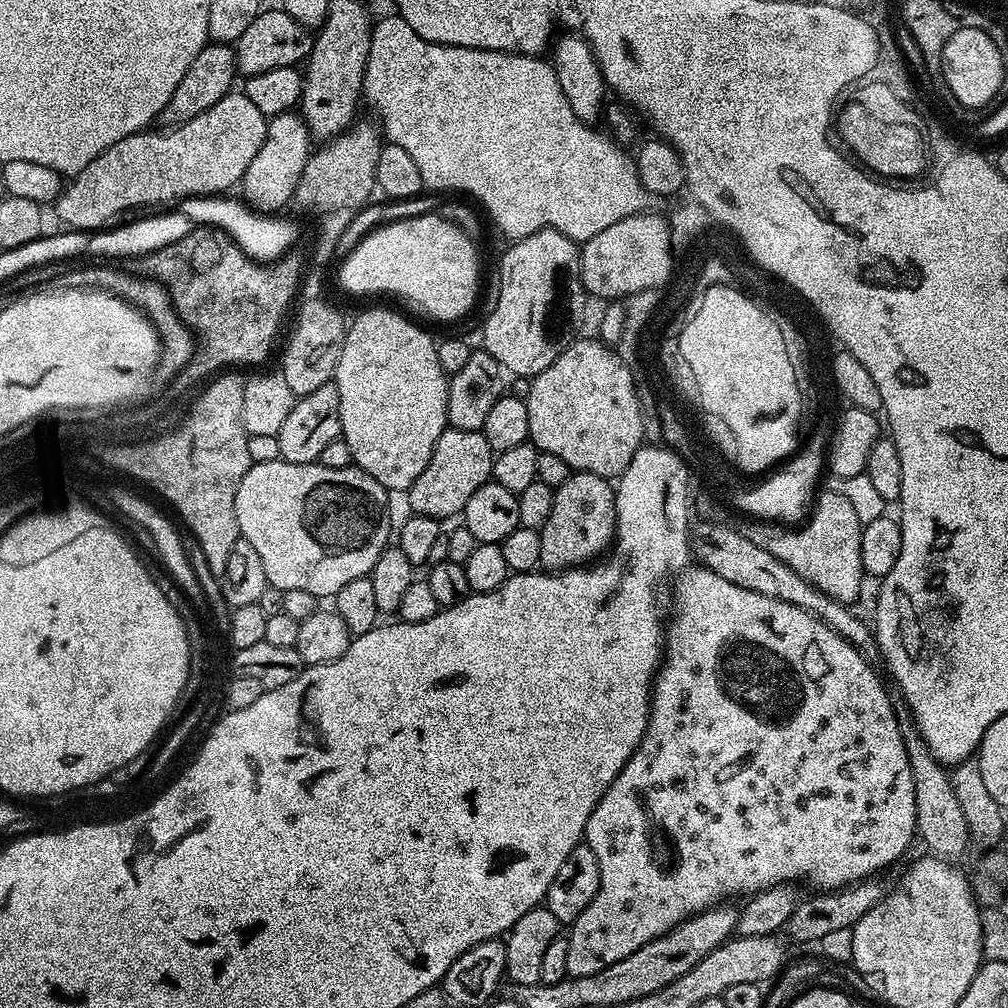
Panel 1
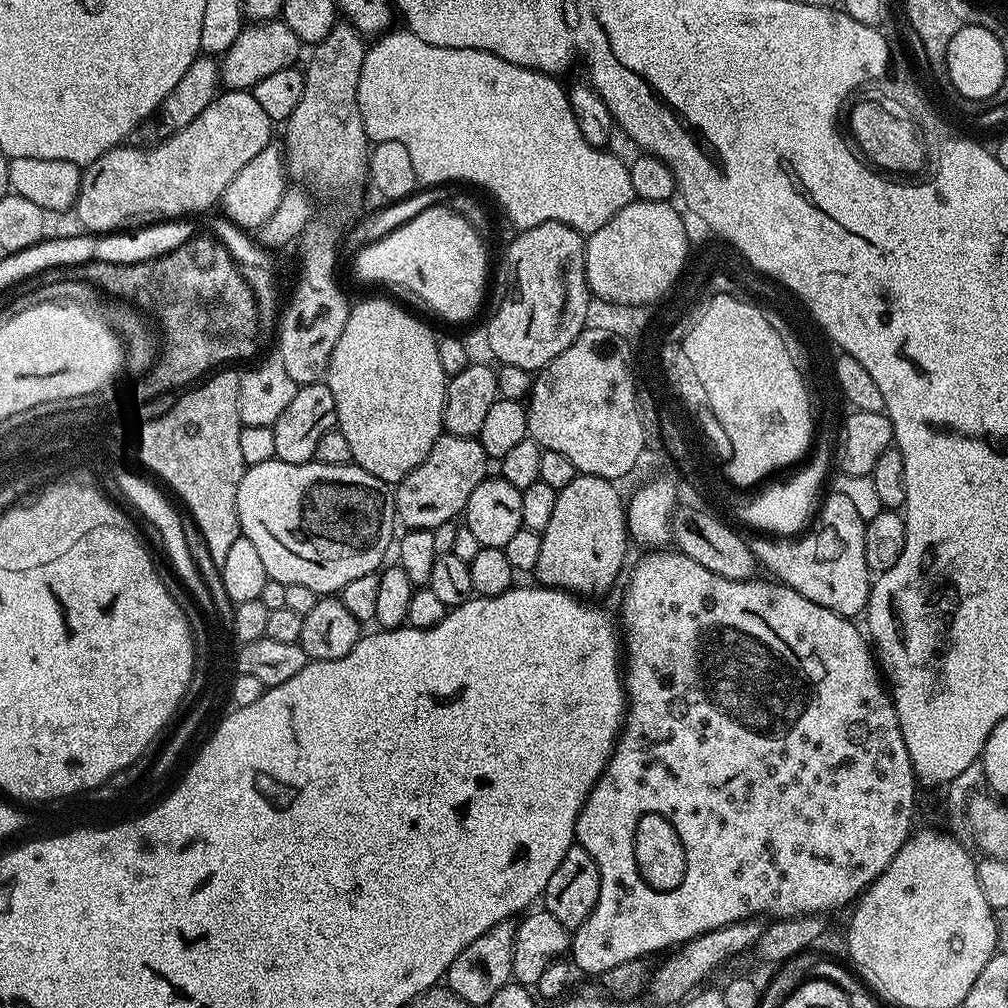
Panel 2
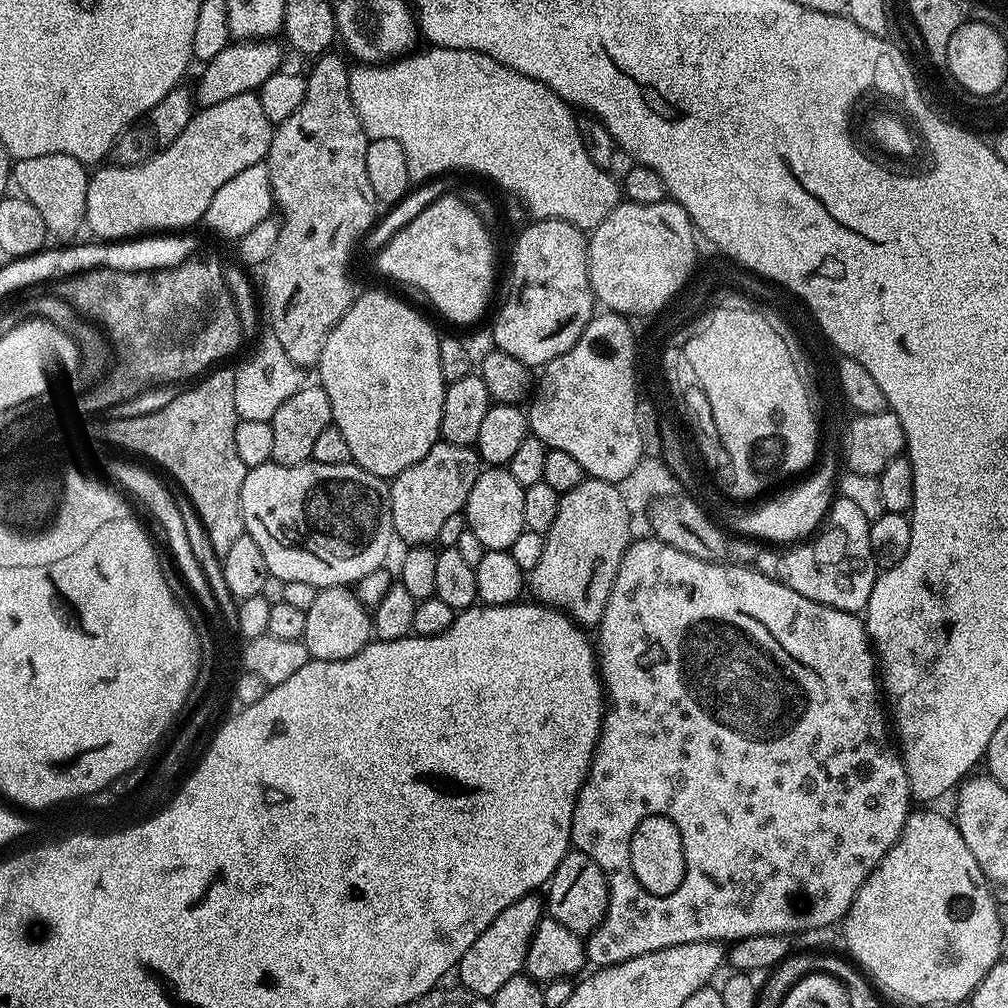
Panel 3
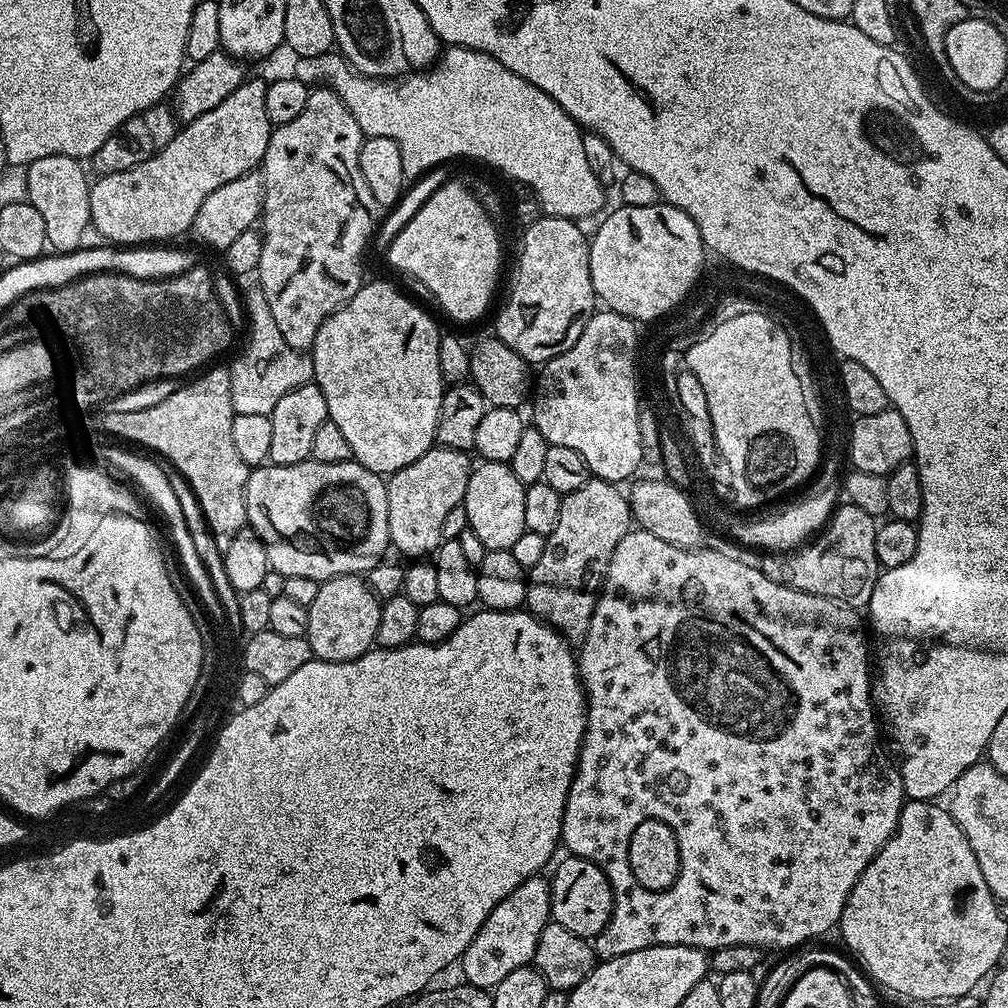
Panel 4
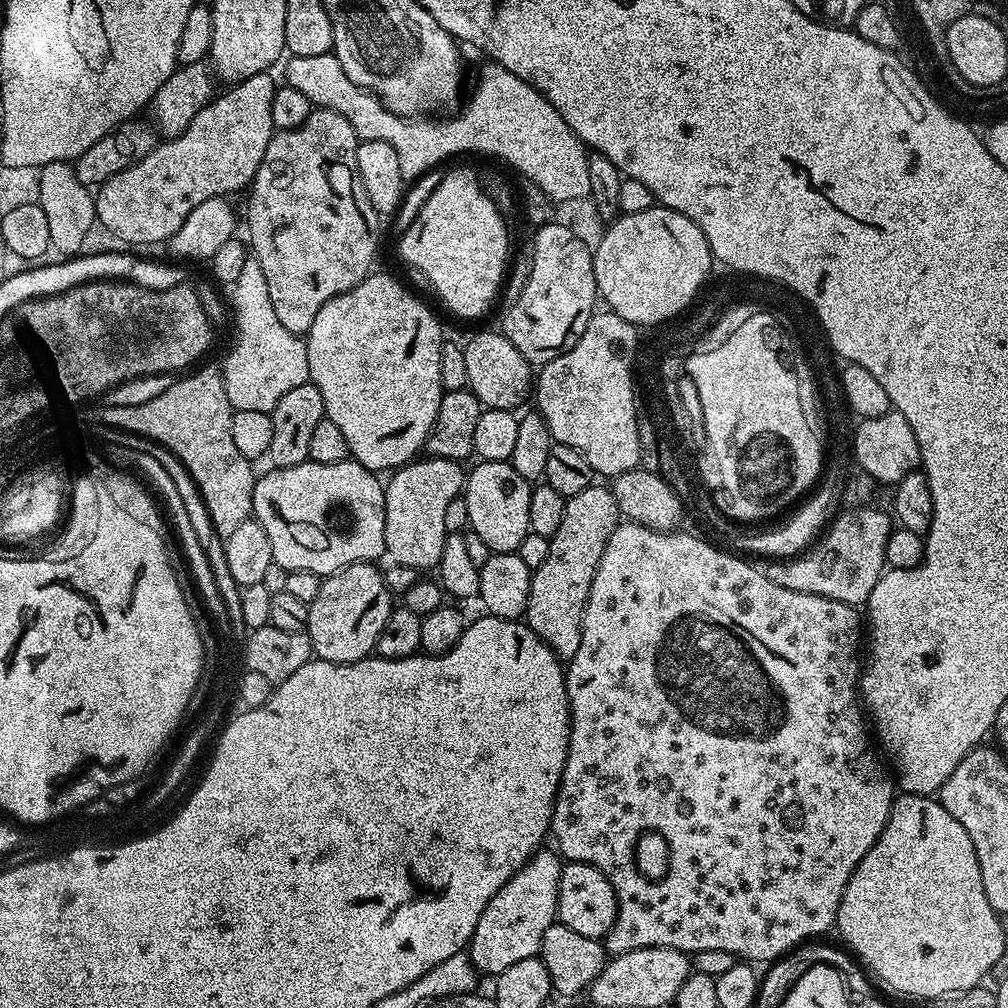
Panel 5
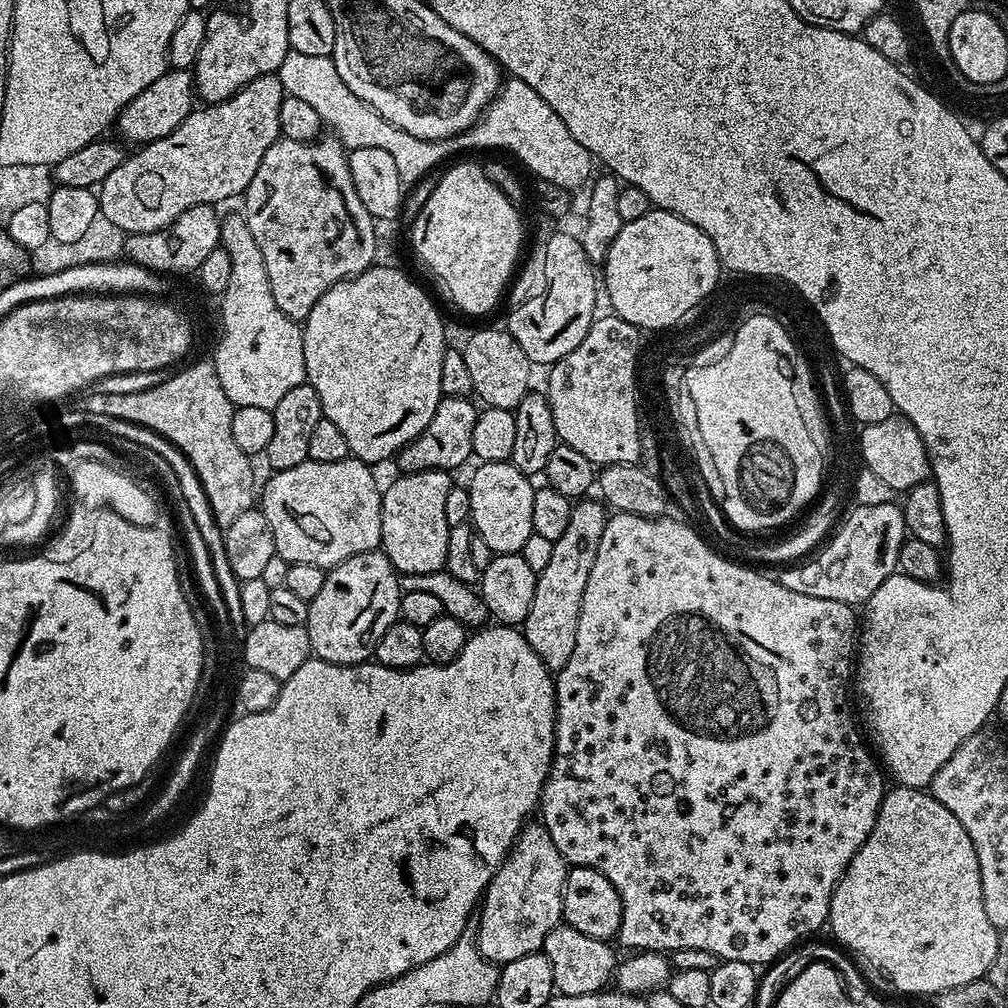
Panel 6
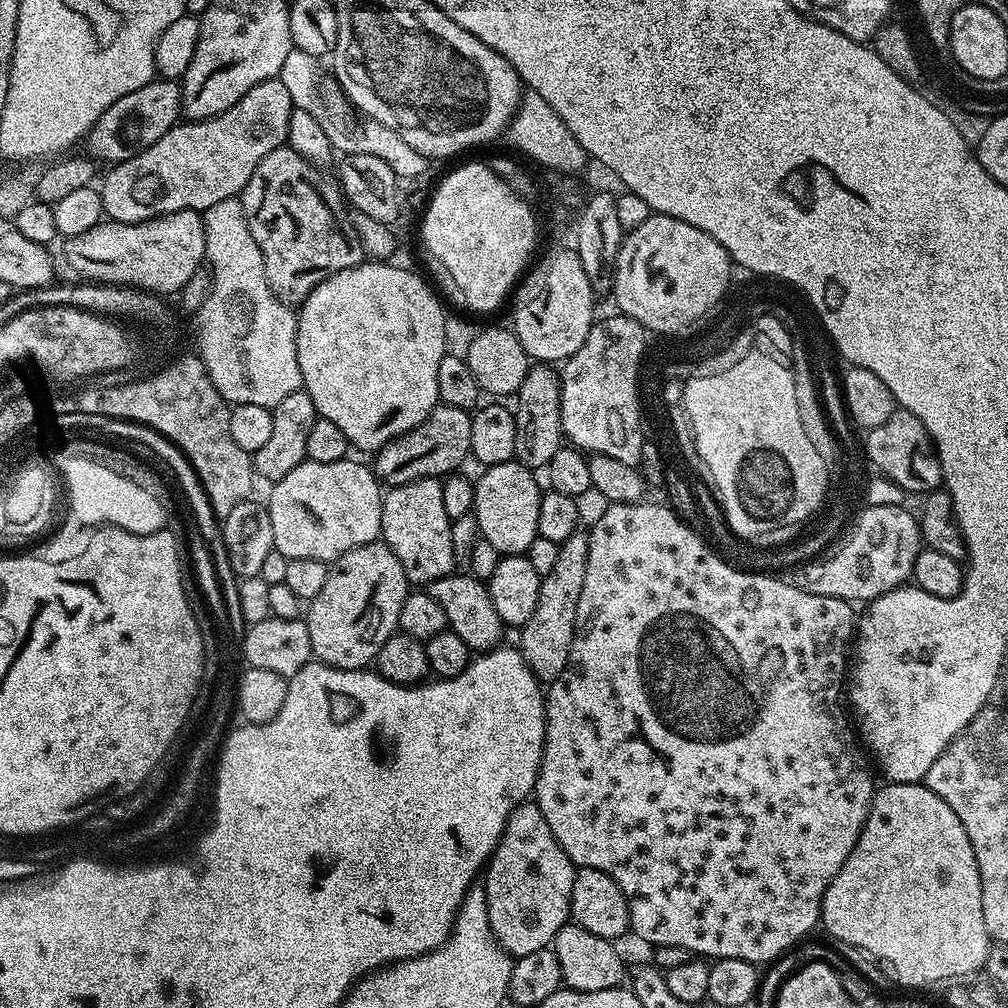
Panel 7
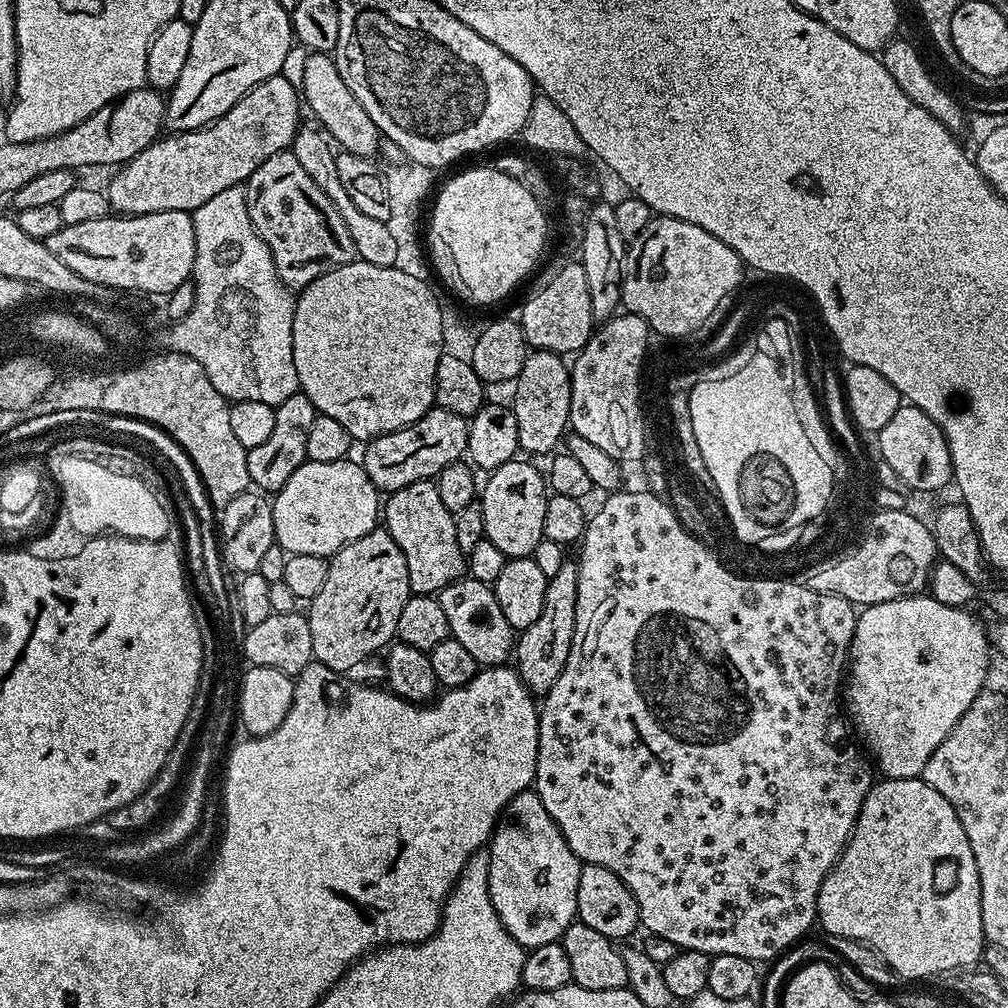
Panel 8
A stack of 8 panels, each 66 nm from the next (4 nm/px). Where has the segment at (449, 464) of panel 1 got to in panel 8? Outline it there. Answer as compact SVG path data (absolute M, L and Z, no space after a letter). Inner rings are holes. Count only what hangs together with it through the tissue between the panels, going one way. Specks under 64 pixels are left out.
M435 479L414 482L410 486L402 486L402 490L391 493L382 504L382 524L387 528L390 538L398 542L406 558L408 587L415 595L430 596L441 592L443 588L450 586L450 582L465 575L466 554L458 546L458 537L454 535L454 514L446 510L446 505L442 503Z

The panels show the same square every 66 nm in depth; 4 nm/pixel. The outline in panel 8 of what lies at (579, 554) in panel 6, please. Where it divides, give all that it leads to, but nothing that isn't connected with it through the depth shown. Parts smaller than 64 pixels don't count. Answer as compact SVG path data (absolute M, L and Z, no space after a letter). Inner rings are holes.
M566 562L558 574L548 577L546 606L542 606L542 614L538 614L538 619L516 637L514 667L529 692L546 693L550 686L554 686L554 682L558 682L558 674L562 674L562 666L566 666L566 658L570 658L577 606L578 570L575 563Z

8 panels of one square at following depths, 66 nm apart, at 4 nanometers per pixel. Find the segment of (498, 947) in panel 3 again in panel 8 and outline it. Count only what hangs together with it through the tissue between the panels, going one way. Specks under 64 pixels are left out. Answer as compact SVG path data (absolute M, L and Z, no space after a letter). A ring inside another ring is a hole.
M536 791L520 792L504 807L486 851L490 862L490 902L494 902L494 910L510 938L525 950L557 943L577 919L582 861L570 850Z

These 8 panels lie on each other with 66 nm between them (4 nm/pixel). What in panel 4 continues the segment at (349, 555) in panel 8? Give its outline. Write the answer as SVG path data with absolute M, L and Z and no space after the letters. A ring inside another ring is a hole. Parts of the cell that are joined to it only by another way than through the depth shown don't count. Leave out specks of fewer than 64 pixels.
M363 575L336 576L321 583L308 609L307 638L318 660L356 660L376 644L380 597L374 595Z

